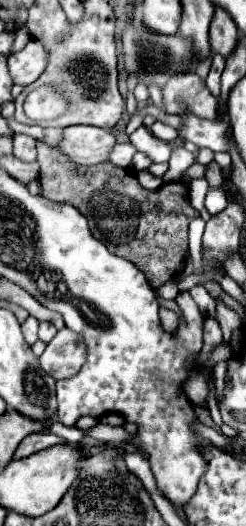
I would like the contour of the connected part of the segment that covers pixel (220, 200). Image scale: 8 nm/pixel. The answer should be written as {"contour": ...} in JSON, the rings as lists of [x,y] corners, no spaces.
{"contour":[[[210,188],[208,190],[204,206],[206,206],[206,210],[208,210],[210,216],[216,216],[218,212],[222,212],[226,208],[226,204],[228,204],[228,200],[226,200],[224,188]]]}

